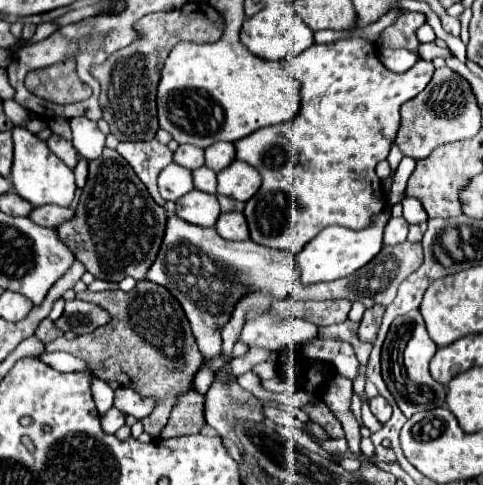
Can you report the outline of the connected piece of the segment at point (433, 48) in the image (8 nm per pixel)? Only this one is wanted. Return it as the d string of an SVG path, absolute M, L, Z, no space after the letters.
M420 43L418 45L418 53L420 53L420 59L424 59L424 61L432 61L436 57L442 57L442 59L454 57L450 49L442 49L436 43Z

